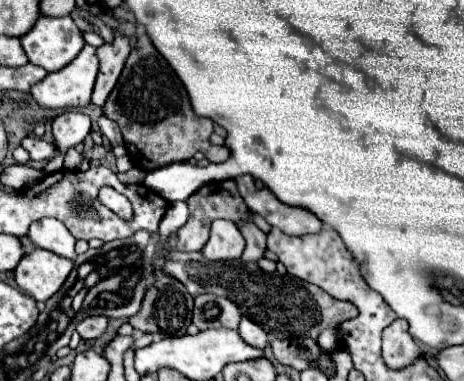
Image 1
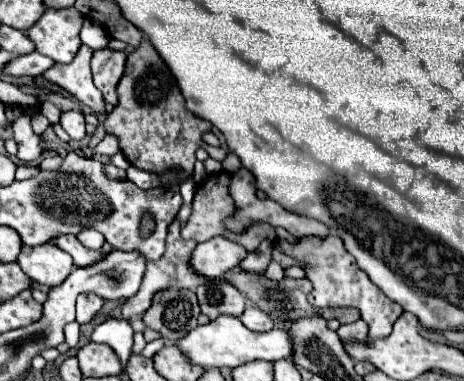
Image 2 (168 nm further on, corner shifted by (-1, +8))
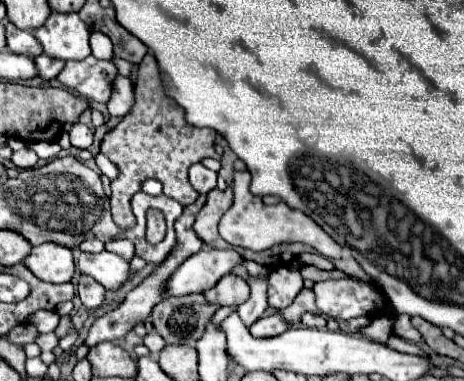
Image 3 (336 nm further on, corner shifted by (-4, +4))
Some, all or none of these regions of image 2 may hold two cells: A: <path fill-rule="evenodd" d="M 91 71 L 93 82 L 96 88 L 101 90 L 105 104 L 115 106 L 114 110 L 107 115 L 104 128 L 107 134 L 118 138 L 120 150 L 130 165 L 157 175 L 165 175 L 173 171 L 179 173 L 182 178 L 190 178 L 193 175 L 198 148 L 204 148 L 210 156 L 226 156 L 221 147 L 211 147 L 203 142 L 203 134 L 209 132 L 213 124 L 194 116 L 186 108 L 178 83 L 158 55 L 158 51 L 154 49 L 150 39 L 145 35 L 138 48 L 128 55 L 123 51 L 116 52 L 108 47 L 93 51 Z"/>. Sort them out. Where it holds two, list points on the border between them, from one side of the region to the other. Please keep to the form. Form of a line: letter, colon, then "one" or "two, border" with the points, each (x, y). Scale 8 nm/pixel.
A: two, border (127, 55), (123, 73), (116, 86), (118, 100), (115, 107)

